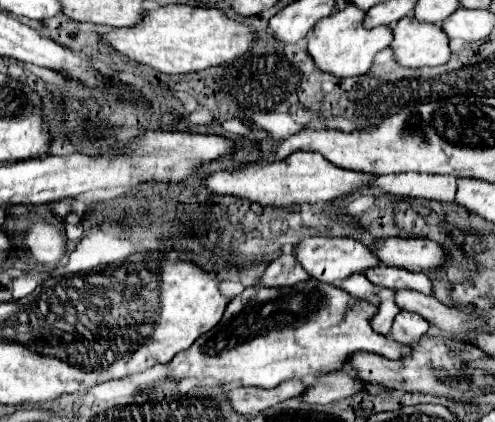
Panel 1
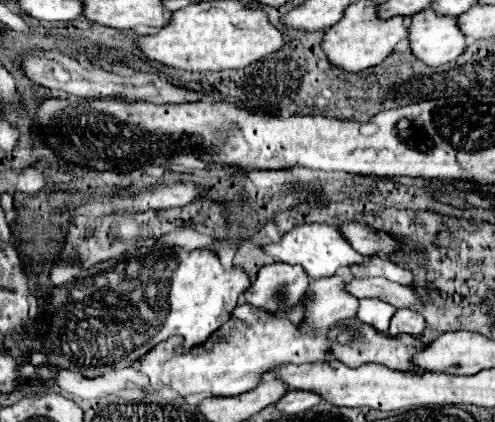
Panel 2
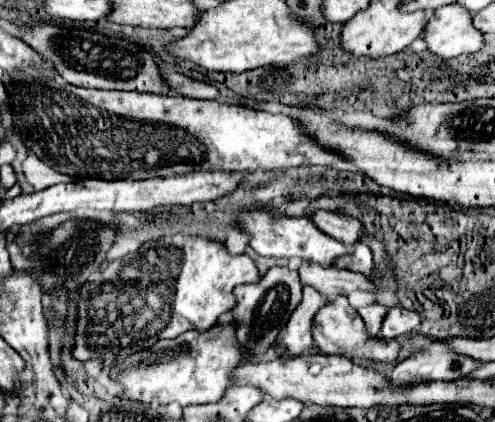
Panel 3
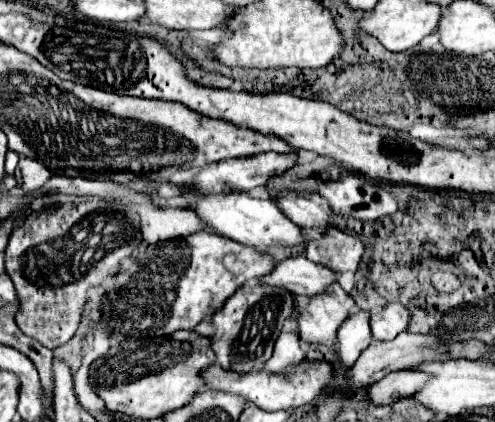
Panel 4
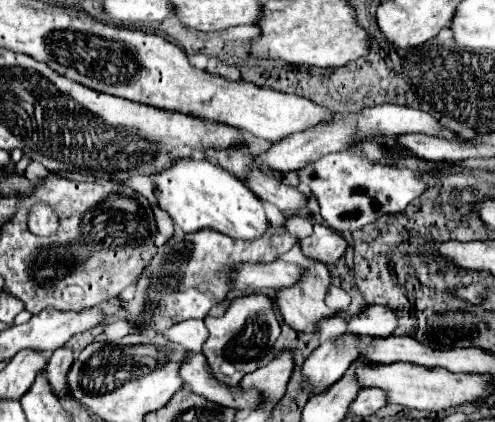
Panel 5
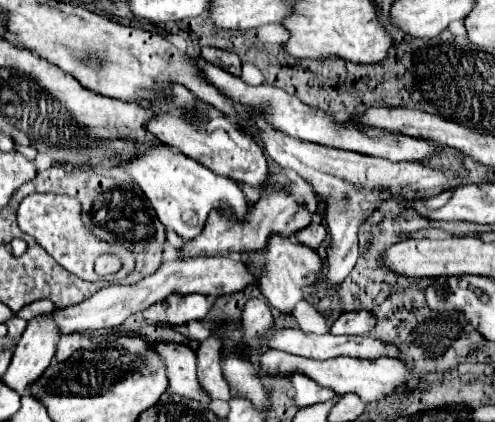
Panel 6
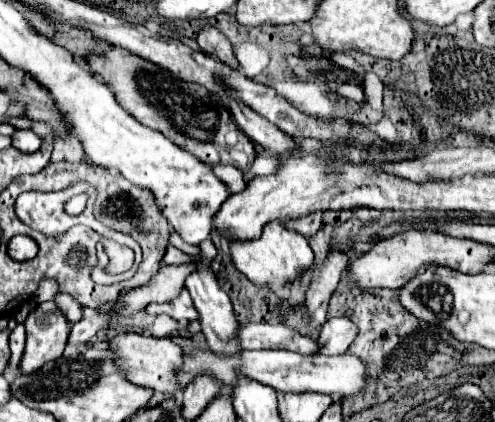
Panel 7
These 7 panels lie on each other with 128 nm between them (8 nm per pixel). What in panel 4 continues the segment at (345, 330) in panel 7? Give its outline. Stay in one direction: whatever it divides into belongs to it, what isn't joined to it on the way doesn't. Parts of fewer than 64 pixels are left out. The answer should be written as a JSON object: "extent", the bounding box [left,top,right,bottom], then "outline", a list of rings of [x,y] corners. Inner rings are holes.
{"extent":[370,304,410,340],"outline":[[[386,304],[380,312],[370,314],[370,330],[376,340],[394,340],[406,330],[410,314],[402,304]]]}

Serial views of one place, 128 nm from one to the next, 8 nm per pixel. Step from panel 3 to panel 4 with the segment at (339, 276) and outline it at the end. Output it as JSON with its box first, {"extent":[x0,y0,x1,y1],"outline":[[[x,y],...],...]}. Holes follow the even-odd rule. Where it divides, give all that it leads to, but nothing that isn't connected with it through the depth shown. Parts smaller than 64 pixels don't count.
{"extent":[258,254,336,296],"outline":[[[304,254],[278,262],[270,274],[258,278],[260,284],[284,288],[296,296],[318,294],[334,280],[336,278],[330,268],[310,262]]]}

